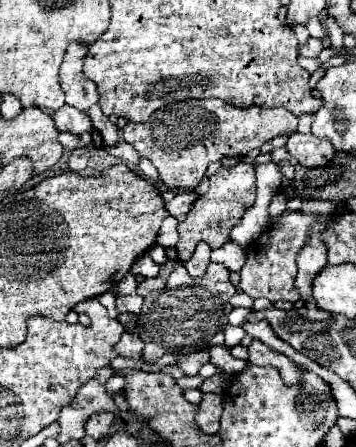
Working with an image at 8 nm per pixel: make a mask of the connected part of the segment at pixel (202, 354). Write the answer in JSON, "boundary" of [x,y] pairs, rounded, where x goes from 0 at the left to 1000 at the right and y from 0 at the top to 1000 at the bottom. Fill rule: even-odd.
{"boundary":[[[556,785],[534,794],[500,794],[500,821],[517,826],[517,839],[556,839],[562,821],[584,812],[584,785]]]}

